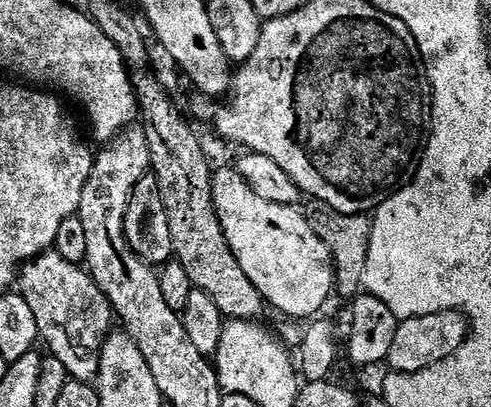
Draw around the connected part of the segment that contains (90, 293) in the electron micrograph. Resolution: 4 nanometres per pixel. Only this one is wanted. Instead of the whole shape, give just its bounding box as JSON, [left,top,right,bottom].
[21,251,113,382]

